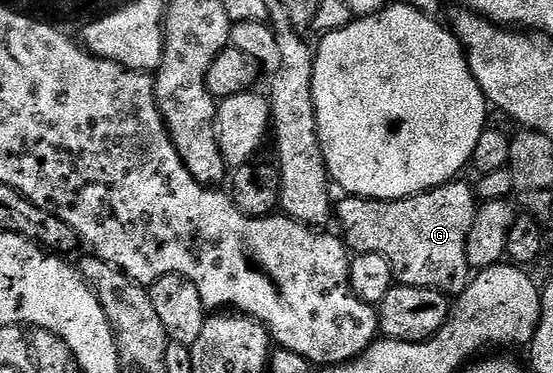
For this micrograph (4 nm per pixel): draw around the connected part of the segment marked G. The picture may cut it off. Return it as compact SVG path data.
M463 180L445 182L431 190L413 194L407 198L398 198L395 202L380 202L377 198L359 198L342 196L336 202L336 222L342 225L344 241L354 254L379 254L392 264L394 281L399 286L412 288L432 288L447 296L459 296L465 292L472 278L468 264L466 245L468 232L472 228L474 213L480 205L476 190Z

